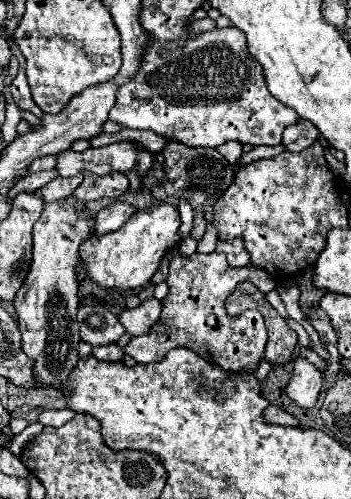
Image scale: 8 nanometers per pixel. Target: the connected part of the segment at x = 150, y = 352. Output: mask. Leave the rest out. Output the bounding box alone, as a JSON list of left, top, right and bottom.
[125,253,276,373]

